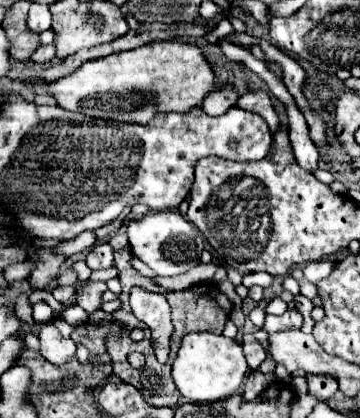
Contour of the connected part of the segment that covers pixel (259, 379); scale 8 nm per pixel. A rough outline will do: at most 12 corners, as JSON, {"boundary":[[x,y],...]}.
{"boundary":[[255,372],[245,382],[243,402],[261,394],[273,374]]}

